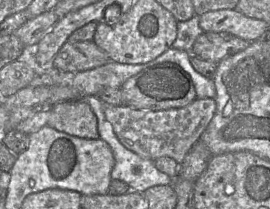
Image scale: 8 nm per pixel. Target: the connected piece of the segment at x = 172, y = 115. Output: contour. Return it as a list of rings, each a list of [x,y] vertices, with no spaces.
[[[196,98],[190,104],[181,108],[169,110],[140,110],[127,105],[113,106],[105,105],[104,114],[119,141],[129,150],[137,155],[155,161],[160,157],[170,157],[181,164],[191,148],[200,140],[201,135],[209,125],[216,112],[214,98]]]

